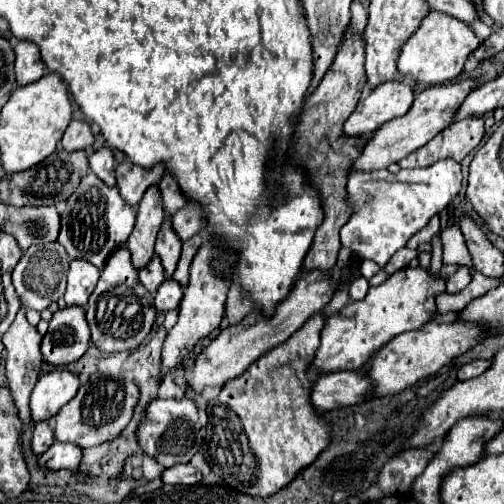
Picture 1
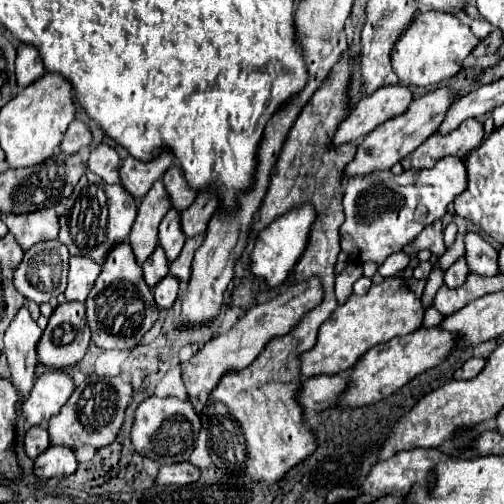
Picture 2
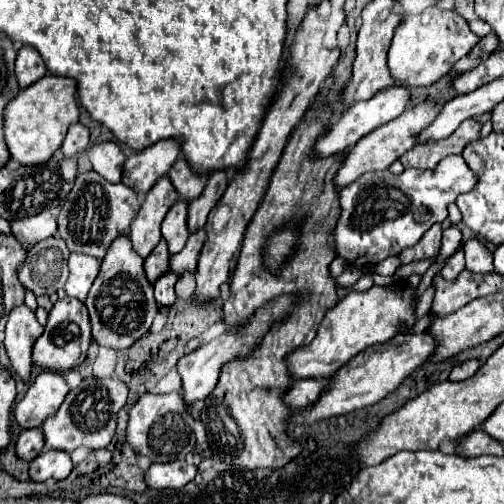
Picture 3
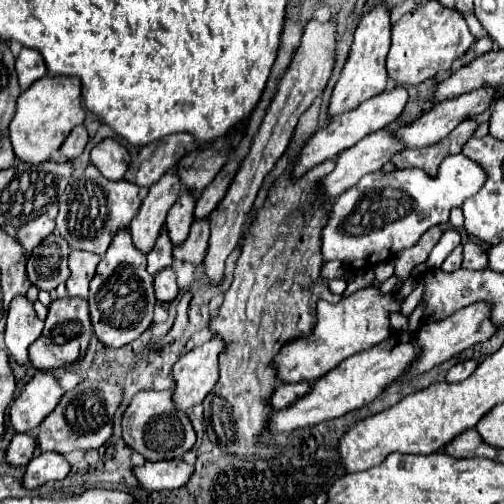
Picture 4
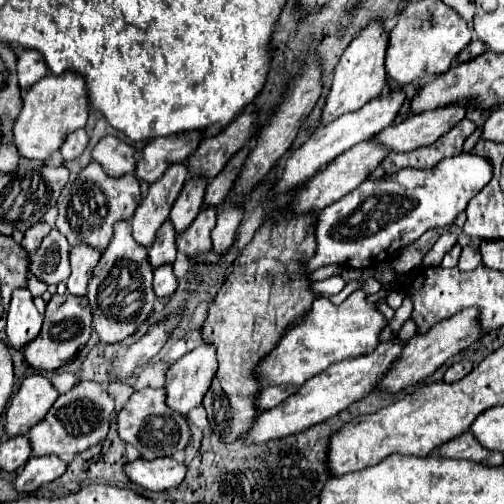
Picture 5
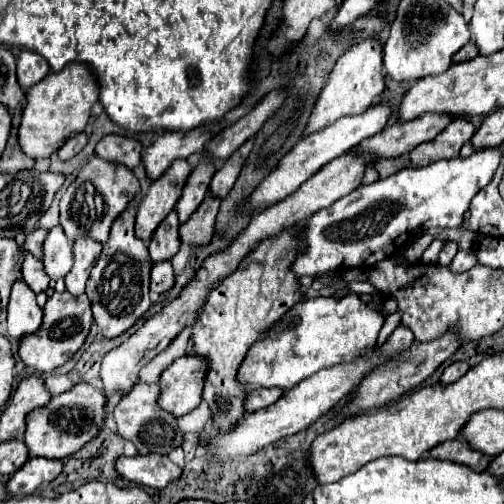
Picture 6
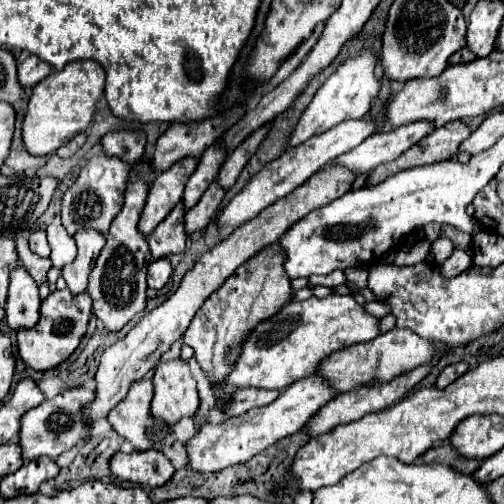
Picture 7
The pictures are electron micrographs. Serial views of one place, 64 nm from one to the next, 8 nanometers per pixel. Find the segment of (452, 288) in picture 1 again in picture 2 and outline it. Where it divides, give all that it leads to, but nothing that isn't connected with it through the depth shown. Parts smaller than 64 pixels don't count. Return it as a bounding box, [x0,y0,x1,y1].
[444,258,468,288]

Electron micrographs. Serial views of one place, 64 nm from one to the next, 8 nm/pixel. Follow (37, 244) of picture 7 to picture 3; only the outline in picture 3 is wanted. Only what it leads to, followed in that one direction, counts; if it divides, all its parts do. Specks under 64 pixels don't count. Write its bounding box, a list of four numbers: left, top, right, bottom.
[10,210,56,250]

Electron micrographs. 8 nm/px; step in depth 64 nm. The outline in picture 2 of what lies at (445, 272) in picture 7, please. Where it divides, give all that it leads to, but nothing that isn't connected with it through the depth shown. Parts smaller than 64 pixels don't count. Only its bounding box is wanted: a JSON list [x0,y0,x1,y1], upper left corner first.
[464,232,500,276]

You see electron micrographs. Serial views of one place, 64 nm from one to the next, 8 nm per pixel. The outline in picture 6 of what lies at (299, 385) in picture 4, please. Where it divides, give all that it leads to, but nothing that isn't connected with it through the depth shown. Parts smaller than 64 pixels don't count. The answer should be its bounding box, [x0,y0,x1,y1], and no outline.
[244,388,284,412]

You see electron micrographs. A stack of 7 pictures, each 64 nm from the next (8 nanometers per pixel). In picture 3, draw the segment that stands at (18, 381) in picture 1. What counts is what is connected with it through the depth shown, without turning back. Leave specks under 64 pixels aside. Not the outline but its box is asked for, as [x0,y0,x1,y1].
[4,304,42,382]

